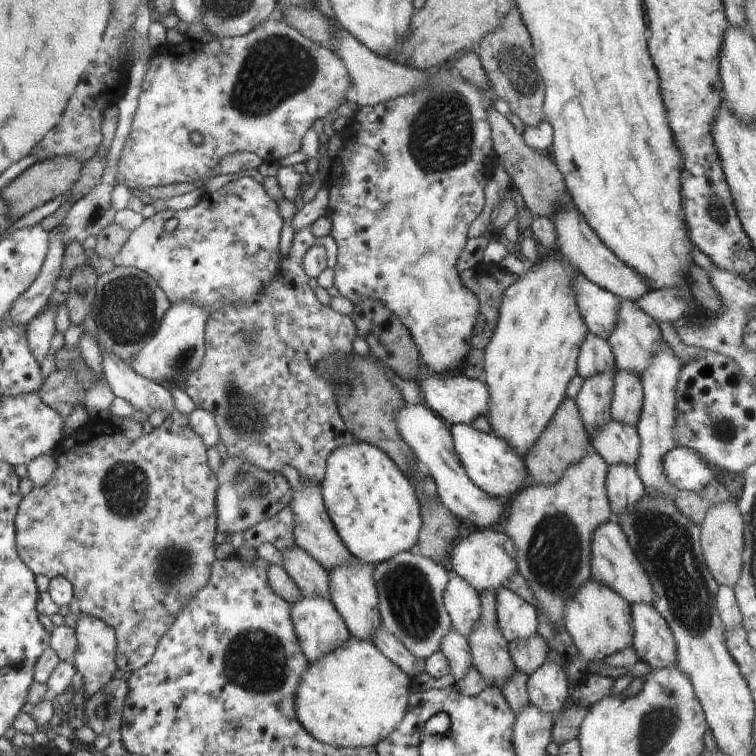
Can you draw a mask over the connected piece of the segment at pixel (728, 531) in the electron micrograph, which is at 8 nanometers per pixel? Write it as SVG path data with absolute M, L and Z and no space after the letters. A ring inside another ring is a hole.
M735 500L717 503L706 511L701 524L700 544L704 562L719 585L733 587L740 578L743 563L744 520Z

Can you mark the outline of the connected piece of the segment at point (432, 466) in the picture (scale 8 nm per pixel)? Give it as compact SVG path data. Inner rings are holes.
M426 404L406 405L396 414L396 426L404 442L410 446L414 457L436 483L441 504L458 519L469 520L478 528L486 528L498 523L502 516L502 501L479 489L454 453L452 435L449 425Z

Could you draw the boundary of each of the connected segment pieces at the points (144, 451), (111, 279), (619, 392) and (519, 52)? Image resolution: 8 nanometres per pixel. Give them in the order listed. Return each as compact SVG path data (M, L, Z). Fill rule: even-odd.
M178 408L167 416L159 427L153 428L150 434L143 434L138 440L130 442L122 433L122 427L116 426L111 420L101 418L89 418L86 424L74 428L74 431L63 436L60 439L54 456L57 464L56 470L42 486L34 486L26 496L22 497L20 510L17 511L17 548L20 550L21 559L24 564L30 568L32 574L46 576L49 579L54 577L64 577L74 588L74 596L69 604L70 613L74 616L82 614L96 616L106 622L108 626L114 629L117 647L116 647L116 666L118 669L129 675L131 672L142 668L147 662L150 662L158 641L168 632L176 616L186 608L186 604L194 598L196 592L206 588L210 580L210 571L214 562L214 551L216 544L216 495L218 488L217 473L210 470L208 457L206 456L206 445L202 444L202 438L190 430L188 424L188 415Z
M116 266L97 278L95 299L90 314L96 323L99 345L116 354L127 365L138 350L156 334L158 325L169 308L169 300L157 282L146 272L136 268Z
M617 370L614 376L611 418L622 424L636 426L643 405L641 378L634 372Z
M516 3L504 16L502 24L483 38L476 48L482 68L486 71L492 90L497 96L508 102L510 112L522 120L524 126L536 126L545 120L543 109L544 82L536 70L533 42L523 23Z

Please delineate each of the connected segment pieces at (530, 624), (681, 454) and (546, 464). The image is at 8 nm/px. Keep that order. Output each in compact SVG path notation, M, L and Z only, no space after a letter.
M506 587L497 590L496 612L498 628L508 643L537 635L536 609L512 590Z
M684 446L673 448L664 456L666 478L680 490L702 492L715 482L712 471L700 455Z
M565 398L560 403L560 408L554 413L546 429L538 436L534 446L526 452L525 466L536 484L556 484L562 480L566 470L574 464L578 464L592 446L589 441L589 434L580 420L580 412L573 398Z

